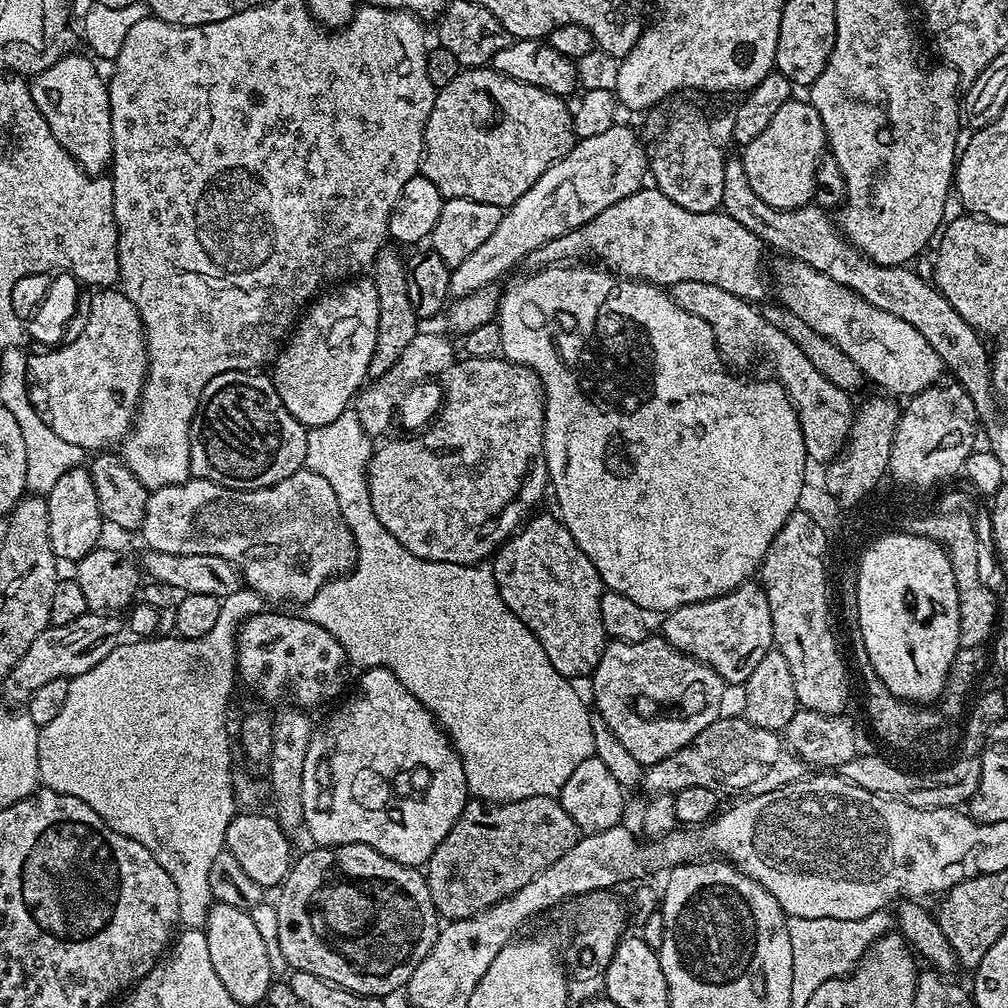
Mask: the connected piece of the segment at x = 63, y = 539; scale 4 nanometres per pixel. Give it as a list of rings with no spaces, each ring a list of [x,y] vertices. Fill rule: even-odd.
[[[87,467],[72,468],[58,478],[54,488],[46,495],[48,502],[48,525],[50,526],[50,546],[54,550],[57,561],[72,560],[78,562],[86,558],[100,543],[100,531],[106,528],[106,521],[98,510],[98,493],[94,491],[94,482],[90,478]]]

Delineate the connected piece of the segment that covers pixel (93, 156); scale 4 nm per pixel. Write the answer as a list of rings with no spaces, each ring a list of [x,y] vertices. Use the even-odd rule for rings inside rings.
[[[64,54],[61,55],[58,62],[54,62],[54,66],[50,66],[46,70],[42,70],[38,73],[37,76],[31,77],[28,89],[34,98],[34,106],[38,106],[42,118],[46,118],[46,126],[50,126],[50,134],[54,134],[54,138],[58,138],[60,145],[76,159],[76,164],[93,178],[107,173],[112,163],[112,107],[110,106],[108,86],[105,77],[100,77],[99,70],[84,56],[68,56],[68,54]]]

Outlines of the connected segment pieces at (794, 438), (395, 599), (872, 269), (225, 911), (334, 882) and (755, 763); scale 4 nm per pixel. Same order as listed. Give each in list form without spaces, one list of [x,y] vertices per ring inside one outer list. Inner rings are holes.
[[[568,262],[563,266],[542,268],[528,275],[532,276],[518,281],[517,284],[510,285],[508,289],[506,287],[503,289],[498,309],[498,323],[500,325],[500,333],[502,334],[500,352],[503,359],[511,360],[513,364],[522,364],[524,367],[532,369],[544,386],[544,461],[548,466],[546,476],[547,479],[552,479],[552,484],[556,487],[556,504],[560,507],[558,509],[560,519],[564,521],[564,525],[570,530],[570,534],[576,539],[578,546],[586,554],[586,558],[590,558],[590,562],[594,562],[594,570],[598,570],[600,580],[604,583],[605,589],[610,592],[617,592],[618,594],[626,594],[626,598],[631,598],[633,602],[638,602],[638,606],[642,606],[649,614],[656,614],[656,612],[667,614],[675,608],[681,608],[687,604],[702,602],[710,598],[718,598],[722,594],[734,590],[740,584],[751,581],[754,573],[763,564],[764,556],[770,550],[778,530],[782,530],[786,518],[790,518],[790,514],[797,511],[799,504],[796,503],[799,502],[800,495],[804,492],[804,471],[810,467],[806,442],[796,417],[796,408],[792,405],[792,399],[788,397],[784,387],[772,378],[769,378],[769,380],[739,380],[738,377],[731,376],[724,369],[726,367],[725,361],[722,359],[719,349],[716,348],[714,330],[702,318],[682,310],[682,306],[678,306],[676,301],[672,299],[671,295],[663,287],[635,278],[625,278],[615,271],[605,270],[600,266],[589,266],[584,262]],[[548,332],[552,335],[553,342],[556,343],[556,352],[551,352],[548,349]]]
[[[349,410],[338,414],[338,418],[334,418],[334,422],[326,422],[326,426],[308,429],[305,465],[314,474],[322,474],[322,478],[326,478],[326,482],[330,482],[331,488],[334,489],[334,494],[338,497],[338,510],[342,510],[342,518],[346,526],[350,526],[352,536],[356,540],[356,562],[347,574],[341,574],[324,583],[322,590],[318,590],[318,594],[314,594],[314,598],[310,598],[307,604],[303,605],[302,614],[310,622],[322,626],[322,630],[330,630],[330,634],[334,634],[334,638],[342,642],[349,665],[356,667],[357,664],[357,669],[360,670],[365,668],[390,670],[396,675],[398,682],[402,682],[402,686],[406,686],[406,690],[410,690],[410,694],[414,694],[414,698],[418,698],[418,702],[422,702],[422,706],[430,710],[430,714],[435,716],[437,724],[443,728],[457,754],[460,755],[468,792],[475,799],[491,805],[512,803],[515,800],[534,798],[535,795],[559,797],[562,786],[566,786],[566,778],[570,778],[570,774],[574,774],[574,769],[594,754],[593,713],[590,708],[588,712],[583,698],[576,693],[576,688],[572,685],[575,683],[569,677],[558,674],[554,666],[550,666],[550,658],[546,658],[546,650],[542,650],[538,638],[534,638],[532,631],[510,611],[506,602],[502,602],[502,594],[487,563],[423,560],[410,550],[406,550],[406,546],[398,542],[398,538],[382,526],[380,513],[372,509],[368,489],[368,464],[372,461],[373,451],[373,437],[369,436],[368,431],[362,426],[355,411]]]
[[[729,155],[724,162],[724,185],[722,186],[722,211],[734,222],[742,222],[750,234],[763,240],[769,249],[777,248],[777,253],[793,261],[824,272],[834,282],[854,290],[859,296],[875,308],[910,322],[914,330],[934,346],[947,369],[956,371],[955,379],[977,402],[990,392],[990,348],[983,344],[981,333],[971,328],[950,306],[950,302],[936,288],[935,283],[923,280],[912,266],[886,266],[871,260],[860,249],[849,242],[843,231],[831,220],[829,213],[813,202],[801,208],[775,208],[762,198],[750,186],[744,173],[744,162],[739,155]]]
[[[213,903],[203,929],[210,946],[214,974],[222,978],[222,986],[230,990],[230,998],[234,998],[240,1006],[263,1005],[266,994],[272,989],[274,973],[270,966],[270,954],[266,954],[266,942],[262,942],[262,934],[258,934],[258,929],[254,927],[251,911],[229,904]]]
[[[333,844],[331,846],[312,846],[309,852],[304,852],[295,857],[294,863],[288,870],[288,876],[278,889],[280,897],[274,900],[276,913],[278,914],[278,946],[282,946],[282,954],[286,958],[289,969],[298,972],[309,972],[318,974],[318,978],[328,980],[339,988],[345,988],[351,992],[357,992],[363,996],[378,996],[388,998],[391,992],[396,992],[405,987],[414,974],[418,962],[430,954],[434,946],[436,936],[440,933],[441,925],[435,904],[431,900],[430,890],[427,888],[425,873],[420,868],[412,868],[408,864],[399,864],[374,850],[365,844]]]
[[[721,715],[714,723],[702,730],[701,734],[695,736],[682,750],[675,751],[669,758],[664,758],[661,762],[649,765],[643,773],[642,786],[647,789],[650,794],[669,795],[680,792],[688,786],[705,786],[706,789],[714,789],[717,792],[742,792],[738,794],[747,794],[748,796],[757,796],[758,794],[766,794],[770,790],[778,790],[782,786],[786,786],[795,780],[803,780],[806,775],[806,765],[791,748],[788,747],[783,735],[779,732],[771,732],[770,730],[762,730],[762,726],[754,726],[748,720],[744,719],[743,715],[736,716]]]

